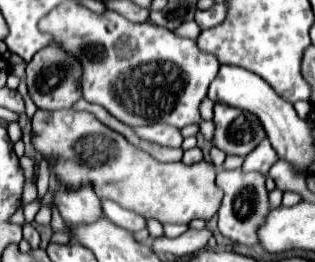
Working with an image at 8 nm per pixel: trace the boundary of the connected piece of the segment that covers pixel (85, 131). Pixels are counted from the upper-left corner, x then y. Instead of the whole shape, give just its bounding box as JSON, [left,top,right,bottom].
[31,108,221,224]

